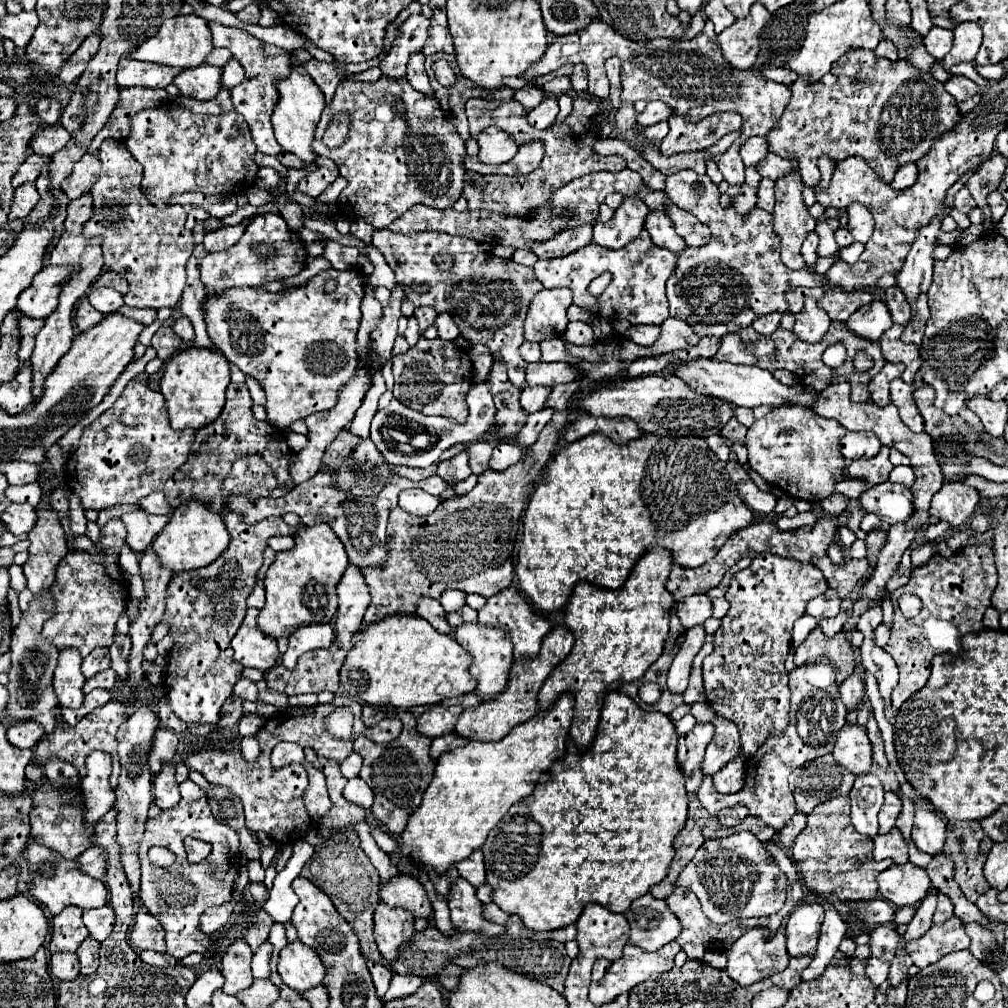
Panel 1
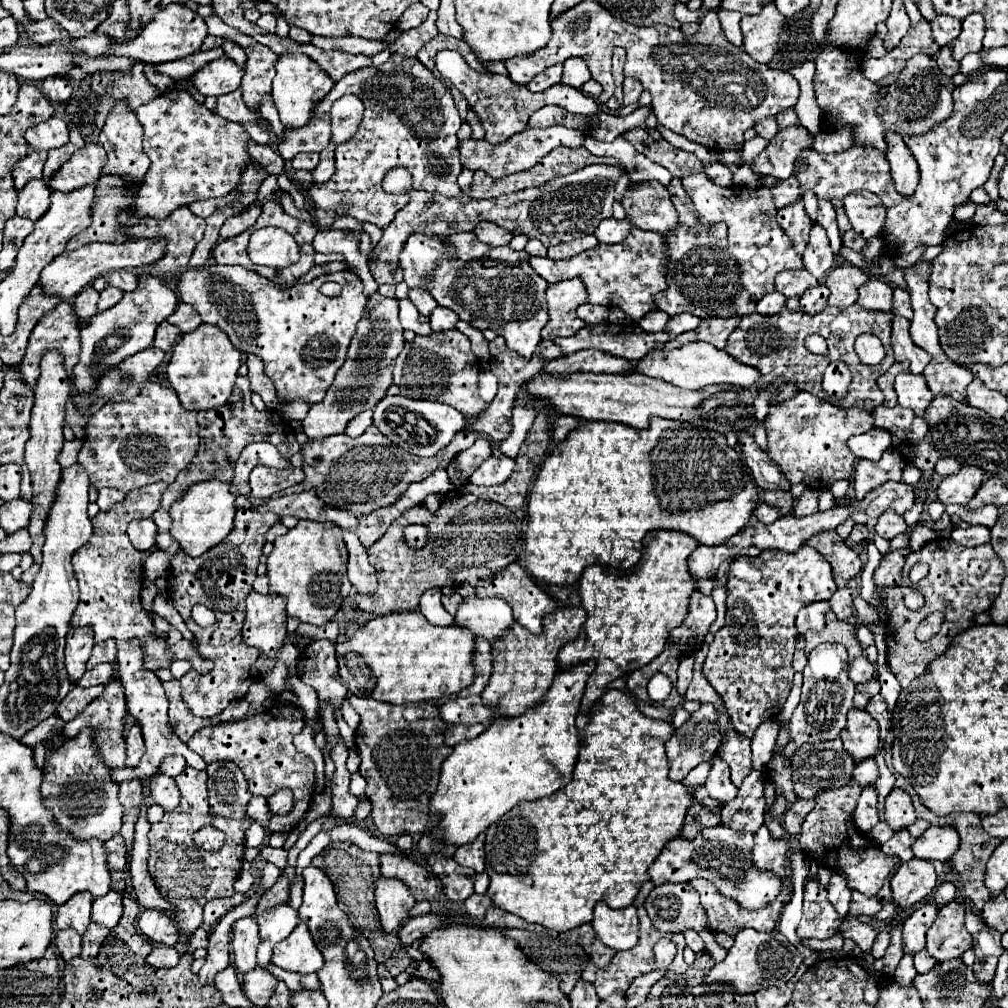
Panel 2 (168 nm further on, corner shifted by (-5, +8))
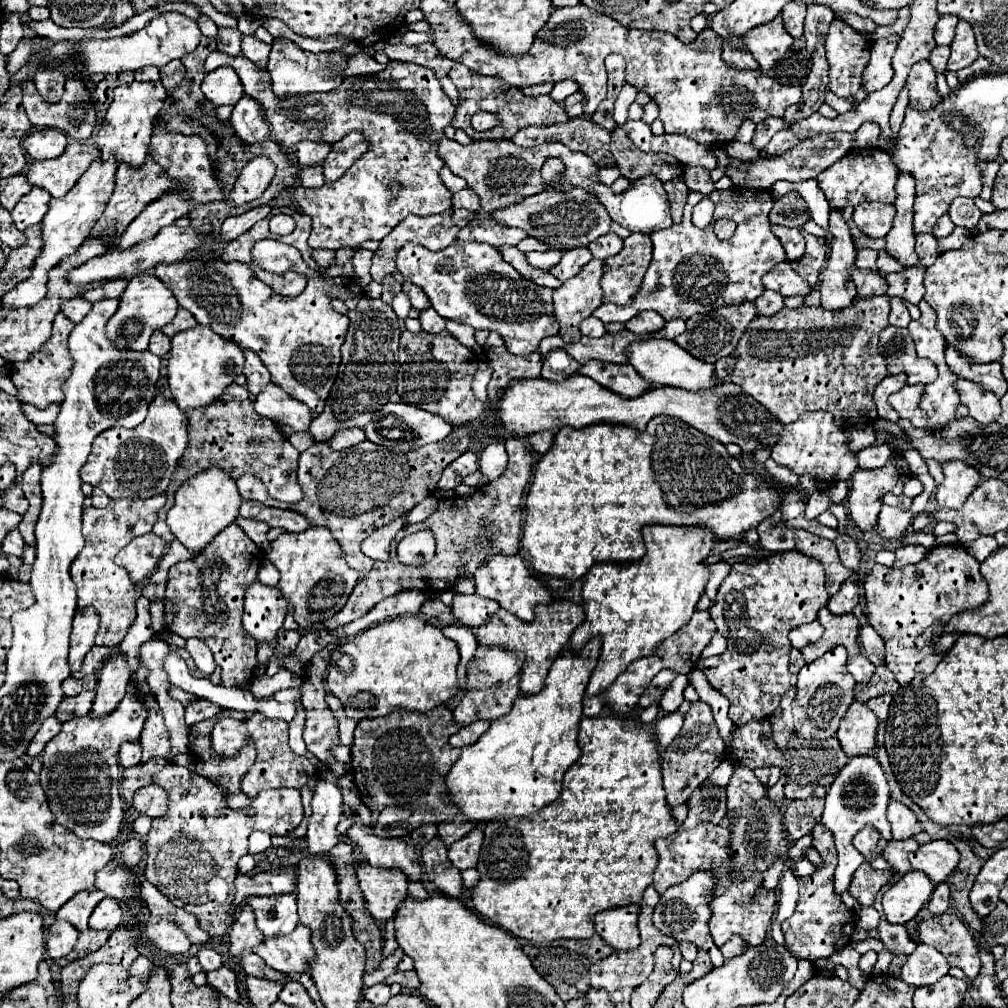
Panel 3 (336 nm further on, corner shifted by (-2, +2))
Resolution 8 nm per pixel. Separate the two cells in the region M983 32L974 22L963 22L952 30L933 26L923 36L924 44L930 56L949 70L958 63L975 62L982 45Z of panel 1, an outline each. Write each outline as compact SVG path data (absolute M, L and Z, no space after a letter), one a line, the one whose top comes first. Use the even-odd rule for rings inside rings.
M963 22L953 29L954 39L952 47L946 57L942 59L942 66L949 70L958 63L975 62L976 55L981 48L983 32L974 22Z
M933 26L923 36L922 44L924 44L930 56L936 59L936 62L942 62L942 59L947 56L952 47L954 34L951 29L946 29L938 26Z

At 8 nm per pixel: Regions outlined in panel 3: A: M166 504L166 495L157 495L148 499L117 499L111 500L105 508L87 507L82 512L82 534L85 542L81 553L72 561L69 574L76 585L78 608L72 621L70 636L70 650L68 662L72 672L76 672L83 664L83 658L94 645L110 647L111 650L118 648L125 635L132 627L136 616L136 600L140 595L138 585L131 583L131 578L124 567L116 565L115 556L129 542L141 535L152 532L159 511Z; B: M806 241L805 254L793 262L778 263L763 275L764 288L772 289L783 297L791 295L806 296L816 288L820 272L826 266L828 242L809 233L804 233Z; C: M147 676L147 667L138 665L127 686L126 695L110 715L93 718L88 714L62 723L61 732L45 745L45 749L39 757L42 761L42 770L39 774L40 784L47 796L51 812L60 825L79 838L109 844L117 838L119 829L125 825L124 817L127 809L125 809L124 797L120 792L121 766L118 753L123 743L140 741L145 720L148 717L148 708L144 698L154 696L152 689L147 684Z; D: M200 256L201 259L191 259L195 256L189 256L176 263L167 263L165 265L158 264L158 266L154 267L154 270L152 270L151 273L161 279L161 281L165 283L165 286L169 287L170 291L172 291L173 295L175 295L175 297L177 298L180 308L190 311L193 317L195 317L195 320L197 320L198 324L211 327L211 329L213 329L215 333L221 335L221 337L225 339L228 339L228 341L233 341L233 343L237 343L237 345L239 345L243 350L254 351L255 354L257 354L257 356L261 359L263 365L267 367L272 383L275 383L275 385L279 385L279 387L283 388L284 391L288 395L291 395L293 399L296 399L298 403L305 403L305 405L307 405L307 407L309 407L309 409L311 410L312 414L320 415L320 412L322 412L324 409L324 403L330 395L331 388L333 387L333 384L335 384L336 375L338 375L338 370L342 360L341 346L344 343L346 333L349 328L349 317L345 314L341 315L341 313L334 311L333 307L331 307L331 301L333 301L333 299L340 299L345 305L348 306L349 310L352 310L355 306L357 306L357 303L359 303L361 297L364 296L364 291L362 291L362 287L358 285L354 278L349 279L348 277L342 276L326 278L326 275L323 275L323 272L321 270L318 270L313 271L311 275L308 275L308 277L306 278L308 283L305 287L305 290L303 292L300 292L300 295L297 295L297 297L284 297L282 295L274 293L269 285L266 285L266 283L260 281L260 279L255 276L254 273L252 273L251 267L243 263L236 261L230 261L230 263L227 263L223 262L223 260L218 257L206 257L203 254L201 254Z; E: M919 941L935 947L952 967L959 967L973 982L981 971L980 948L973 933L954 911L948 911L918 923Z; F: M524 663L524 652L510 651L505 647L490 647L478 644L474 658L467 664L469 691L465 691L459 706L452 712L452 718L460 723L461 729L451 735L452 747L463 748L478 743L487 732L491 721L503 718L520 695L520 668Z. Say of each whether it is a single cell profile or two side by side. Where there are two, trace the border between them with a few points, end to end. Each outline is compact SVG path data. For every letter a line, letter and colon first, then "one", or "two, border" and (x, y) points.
A: two, border (78, 608), (91, 605), (98, 615), (99, 625), (95, 635), (95, 644)
B: two, border (790, 262), (790, 266), (812, 287)
C: one
D: one
E: one
F: two, border (491, 720), (477, 719), (461, 726)

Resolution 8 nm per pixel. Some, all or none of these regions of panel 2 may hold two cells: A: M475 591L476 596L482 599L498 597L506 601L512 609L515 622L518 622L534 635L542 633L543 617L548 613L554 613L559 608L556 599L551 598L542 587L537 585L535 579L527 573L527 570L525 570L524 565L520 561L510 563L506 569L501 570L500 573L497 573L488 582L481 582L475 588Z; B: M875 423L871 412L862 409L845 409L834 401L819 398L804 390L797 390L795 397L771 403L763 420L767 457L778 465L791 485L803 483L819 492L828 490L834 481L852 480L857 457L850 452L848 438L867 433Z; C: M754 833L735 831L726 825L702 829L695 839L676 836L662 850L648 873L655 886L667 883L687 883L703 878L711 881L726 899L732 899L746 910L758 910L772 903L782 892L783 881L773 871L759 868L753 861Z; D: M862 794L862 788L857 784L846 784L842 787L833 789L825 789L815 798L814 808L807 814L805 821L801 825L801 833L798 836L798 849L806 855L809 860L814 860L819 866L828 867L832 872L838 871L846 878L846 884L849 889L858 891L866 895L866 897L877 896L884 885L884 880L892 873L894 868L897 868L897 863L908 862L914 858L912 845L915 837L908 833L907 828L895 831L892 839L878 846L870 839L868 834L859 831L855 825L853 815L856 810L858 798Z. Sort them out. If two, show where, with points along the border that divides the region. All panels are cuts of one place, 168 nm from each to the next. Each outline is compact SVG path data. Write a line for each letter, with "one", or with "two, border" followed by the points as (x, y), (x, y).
A: one
B: one
C: one
D: two, border (879, 846), (884, 852), (894, 854), (899, 860)

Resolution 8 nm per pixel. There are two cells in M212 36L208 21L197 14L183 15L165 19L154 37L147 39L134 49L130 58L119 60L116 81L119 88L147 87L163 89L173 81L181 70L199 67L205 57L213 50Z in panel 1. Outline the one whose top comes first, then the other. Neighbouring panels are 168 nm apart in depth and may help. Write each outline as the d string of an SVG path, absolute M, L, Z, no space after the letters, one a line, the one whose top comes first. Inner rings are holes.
M179 14L176 17L165 19L156 35L138 45L130 58L136 61L148 62L149 64L168 65L185 70L199 67L205 62L205 57L213 49L208 21L205 21L197 14Z
M124 57L119 60L116 81L119 88L138 86L163 89L173 84L181 70L168 65L149 64Z

